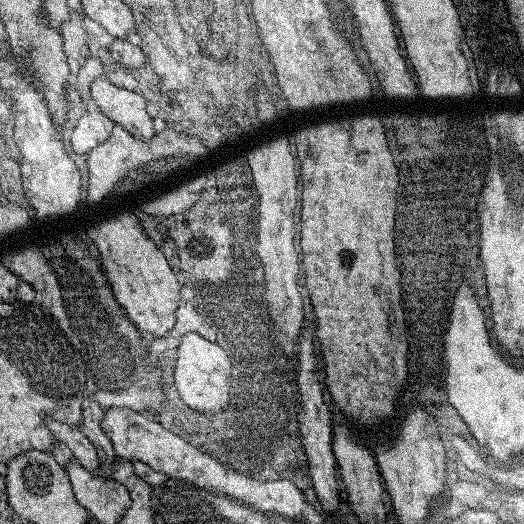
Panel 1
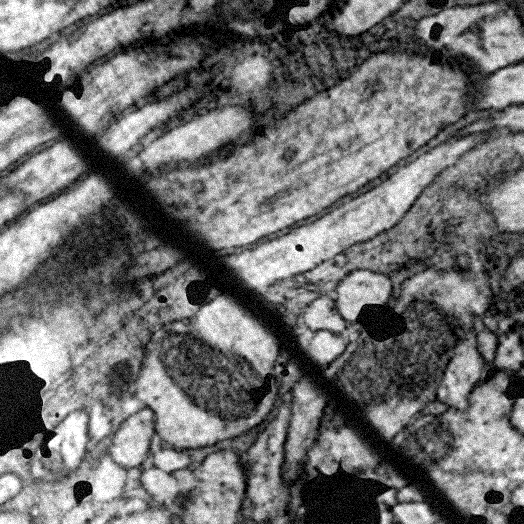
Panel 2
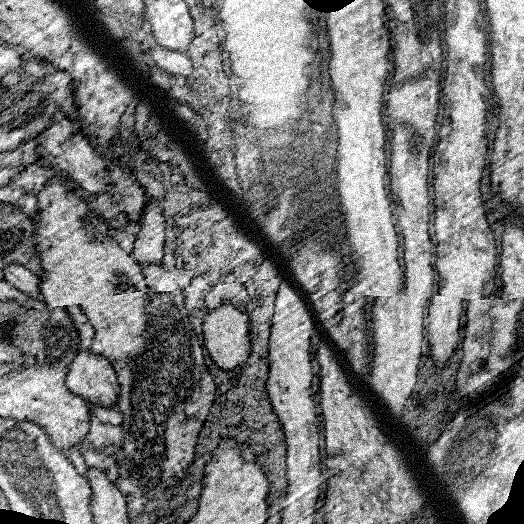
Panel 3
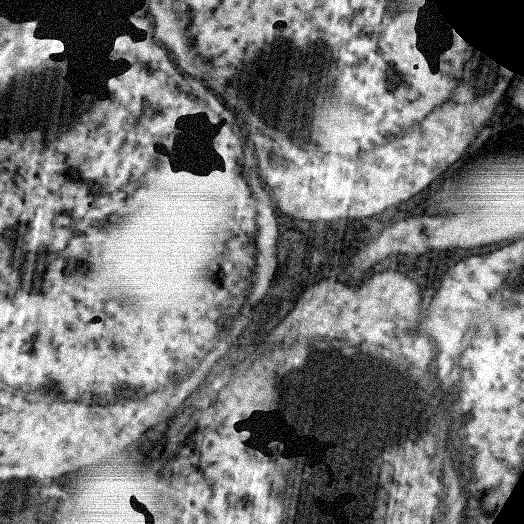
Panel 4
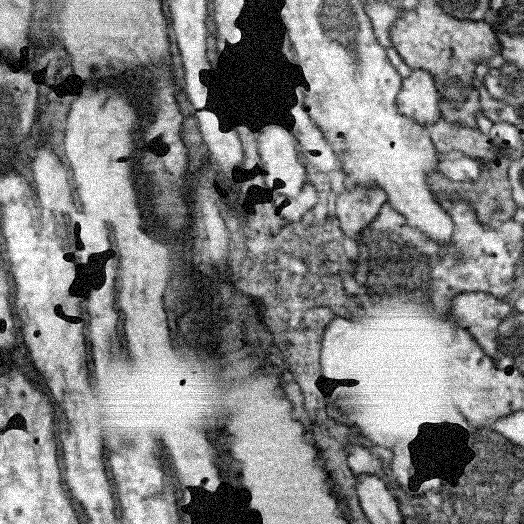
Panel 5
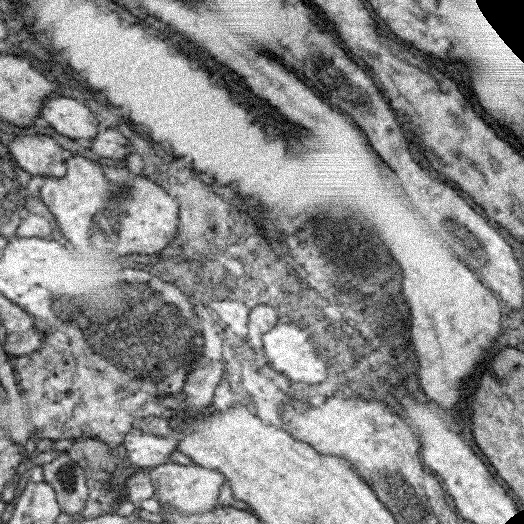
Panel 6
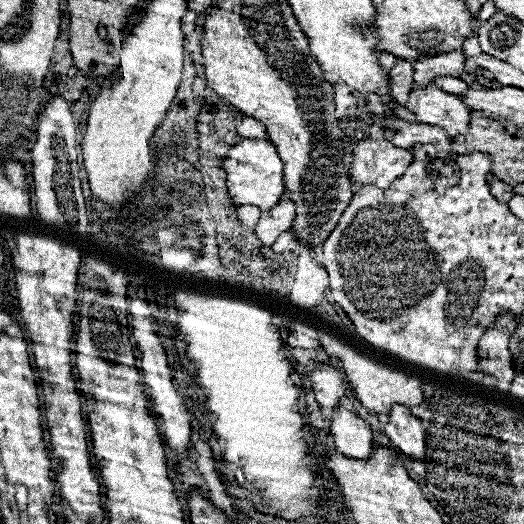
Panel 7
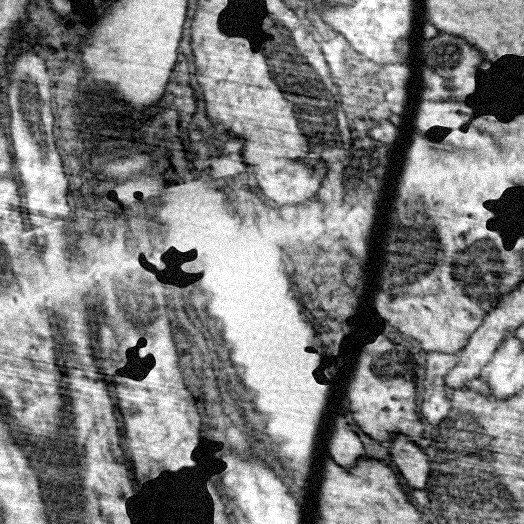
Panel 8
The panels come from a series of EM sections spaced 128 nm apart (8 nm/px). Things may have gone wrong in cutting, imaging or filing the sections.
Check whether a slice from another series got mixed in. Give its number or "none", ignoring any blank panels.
4

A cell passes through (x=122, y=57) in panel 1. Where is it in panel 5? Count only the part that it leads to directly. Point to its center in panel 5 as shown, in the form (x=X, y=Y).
(x=362, y=462)

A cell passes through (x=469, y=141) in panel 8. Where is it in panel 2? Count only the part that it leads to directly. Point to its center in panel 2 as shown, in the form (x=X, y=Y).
(x=463, y=373)

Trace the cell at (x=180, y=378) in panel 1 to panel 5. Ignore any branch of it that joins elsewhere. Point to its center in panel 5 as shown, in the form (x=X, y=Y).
(x=282, y=171)

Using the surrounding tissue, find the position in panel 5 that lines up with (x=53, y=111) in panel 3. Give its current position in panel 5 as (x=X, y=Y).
(x=491, y=338)

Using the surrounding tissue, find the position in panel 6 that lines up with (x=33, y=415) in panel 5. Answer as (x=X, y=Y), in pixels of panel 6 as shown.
(x=396, y=10)

